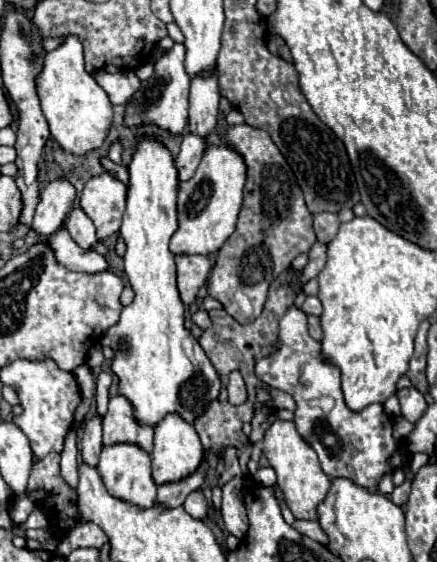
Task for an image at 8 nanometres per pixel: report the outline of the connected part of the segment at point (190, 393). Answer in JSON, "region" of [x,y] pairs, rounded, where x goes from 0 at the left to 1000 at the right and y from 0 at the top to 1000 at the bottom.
{"region":[[[318,247],[314,269],[295,294],[295,336],[291,336],[291,372],[281,379],[277,422],[291,432],[286,486],[309,518],[309,532],[295,546],[281,550],[277,568],[259,578],[231,603],[236,617],[263,625],[259,664],[272,674],[272,703],[291,706],[304,721],[304,746],[323,756],[355,760],[378,746],[382,735],[410,735],[428,753],[446,753],[451,742],[469,735],[483,714],[506,699],[506,674],[487,646],[474,639],[455,607],[423,585],[423,543],[410,532],[405,500],[400,500],[400,454],[387,447],[387,425],[405,407],[405,301],[391,272],[355,247]]]}

